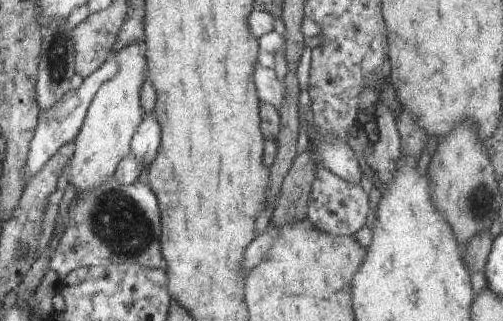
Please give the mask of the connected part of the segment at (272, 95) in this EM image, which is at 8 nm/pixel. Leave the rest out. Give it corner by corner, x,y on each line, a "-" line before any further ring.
258,62
254,63
252,81
254,81
256,93
262,103
268,103
277,110
282,107
282,103
286,99
286,83
276,77
274,70
262,66

